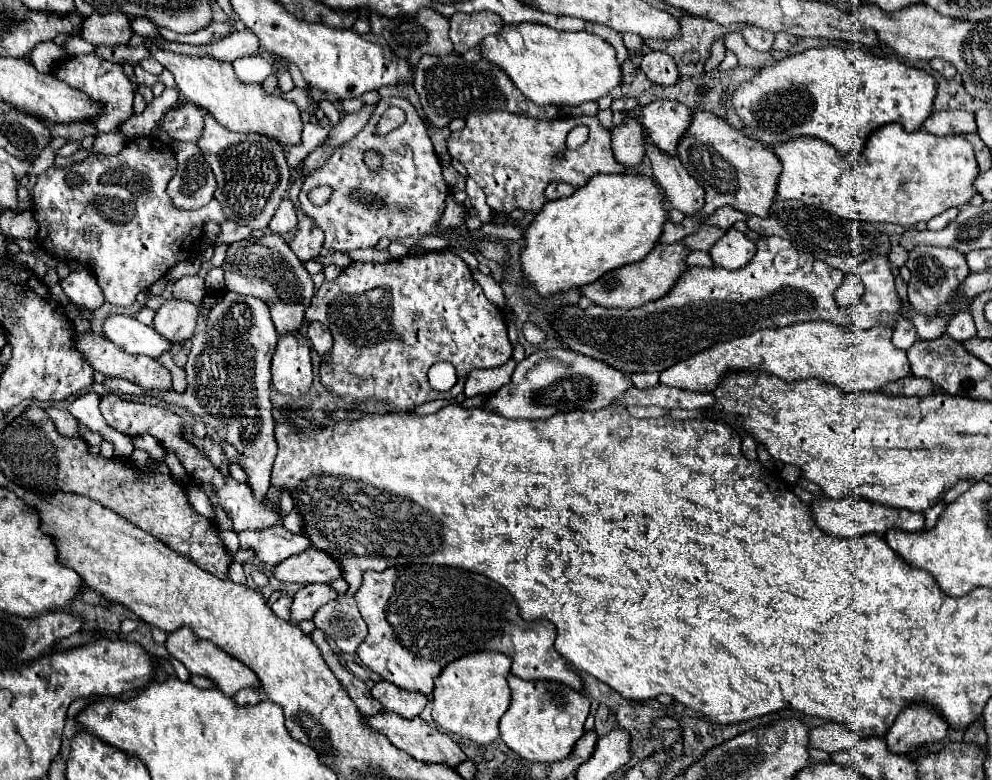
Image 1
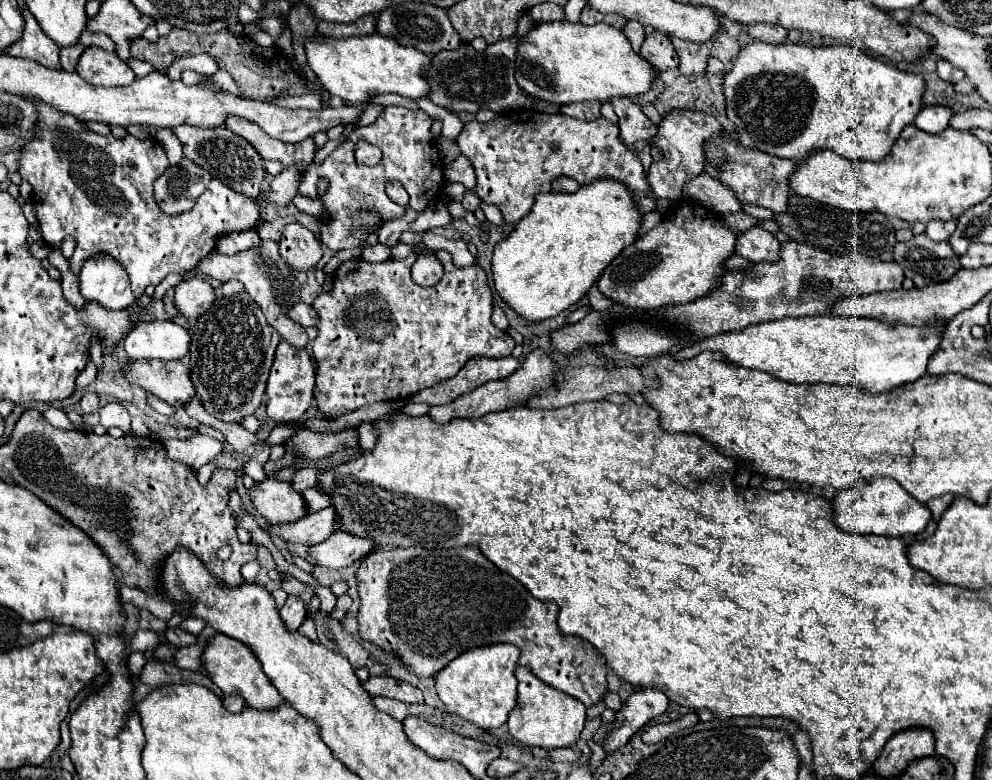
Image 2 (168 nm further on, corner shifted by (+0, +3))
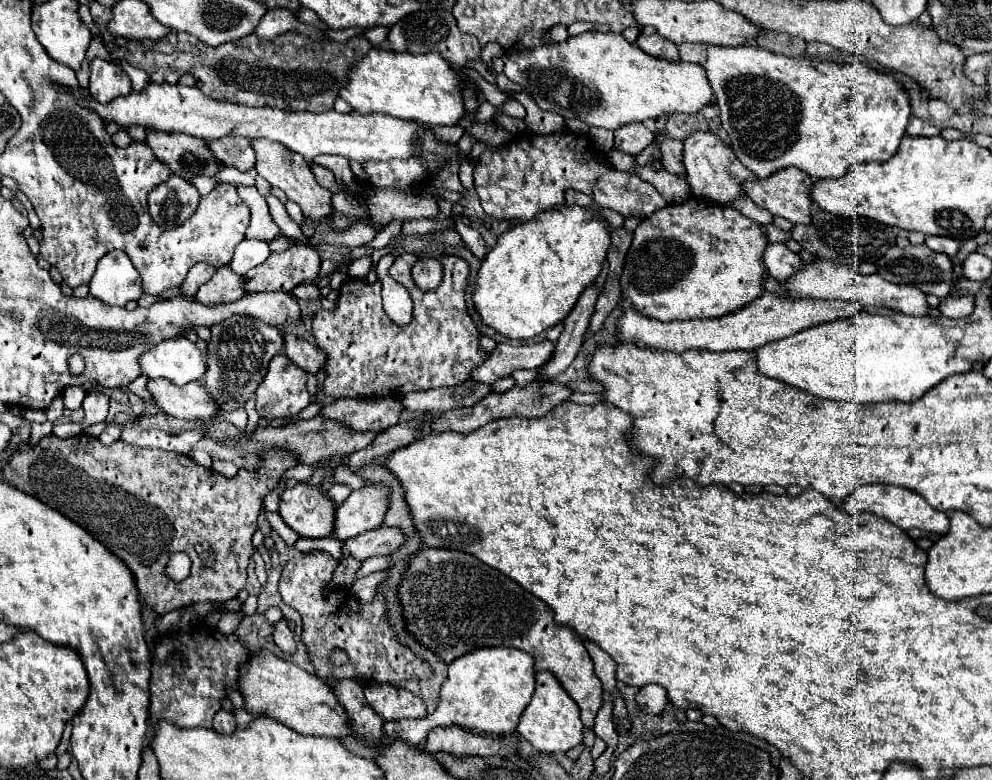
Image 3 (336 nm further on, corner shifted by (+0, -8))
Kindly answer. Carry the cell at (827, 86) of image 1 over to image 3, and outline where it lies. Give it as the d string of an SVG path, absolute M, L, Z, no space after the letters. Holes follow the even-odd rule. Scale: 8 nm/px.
M707 44L707 58L701 66L707 70L721 110L721 124L731 138L735 156L759 178L769 178L787 166L801 168L813 180L841 178L847 168L857 162L889 160L905 136L911 114L907 92L893 76L877 72L867 64L841 66L833 62L789 58L759 46L725 48Z

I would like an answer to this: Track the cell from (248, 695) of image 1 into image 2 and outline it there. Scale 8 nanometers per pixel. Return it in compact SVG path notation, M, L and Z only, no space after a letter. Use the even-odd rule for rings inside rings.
M227 695L227 697L223 697L223 705L231 713L239 713L239 711L243 711L247 707L247 703L243 701L243 697L239 697L239 695Z

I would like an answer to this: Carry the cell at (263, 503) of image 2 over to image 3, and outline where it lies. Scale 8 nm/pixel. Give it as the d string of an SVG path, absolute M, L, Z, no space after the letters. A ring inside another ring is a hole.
M299 482L281 494L281 518L303 538L323 538L335 530L335 508L319 486Z

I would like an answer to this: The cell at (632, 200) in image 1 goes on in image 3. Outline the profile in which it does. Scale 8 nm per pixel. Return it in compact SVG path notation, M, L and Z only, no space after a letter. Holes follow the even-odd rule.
M561 206L555 210L547 210L531 218L529 222L521 222L505 230L499 236L497 244L481 260L481 268L477 272L473 302L481 322L503 334L505 338L513 340L533 338L547 328L553 328L555 324L563 322L581 292L595 282L601 264L607 258L607 248L611 244L609 232L611 228L597 212L579 206Z

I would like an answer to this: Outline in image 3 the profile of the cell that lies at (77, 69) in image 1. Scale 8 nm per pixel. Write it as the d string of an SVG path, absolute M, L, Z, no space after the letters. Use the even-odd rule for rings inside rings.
M95 58L91 62L91 78L89 78L89 94L95 102L107 104L113 98L127 96L131 92L131 80L113 62Z

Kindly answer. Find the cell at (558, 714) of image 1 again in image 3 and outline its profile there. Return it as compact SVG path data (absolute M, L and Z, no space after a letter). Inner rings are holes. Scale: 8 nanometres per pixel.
M537 672L537 686L529 706L523 710L517 734L529 740L539 752L567 752L581 744L583 738L583 722L579 718L579 706L571 696L567 696L561 682L551 672Z

